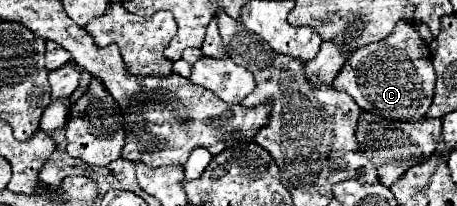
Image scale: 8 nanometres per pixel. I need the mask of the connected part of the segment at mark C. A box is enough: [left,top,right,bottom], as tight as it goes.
[333,20,435,122]

